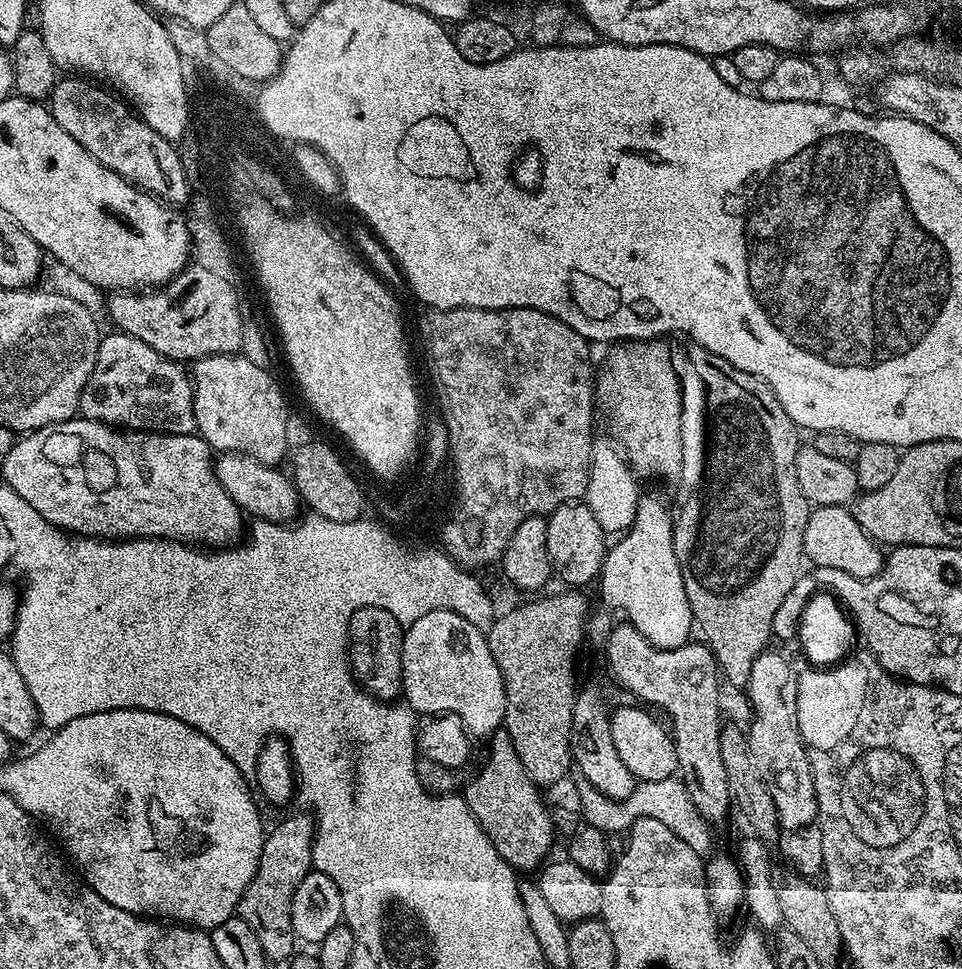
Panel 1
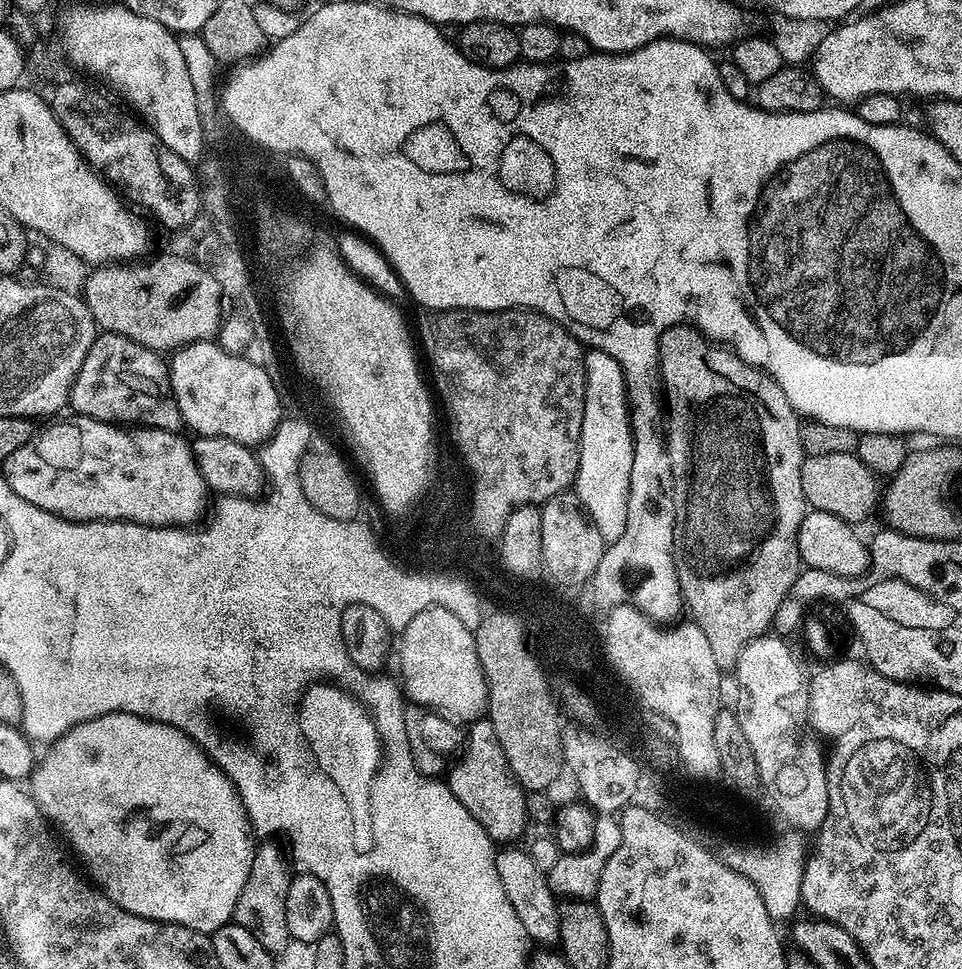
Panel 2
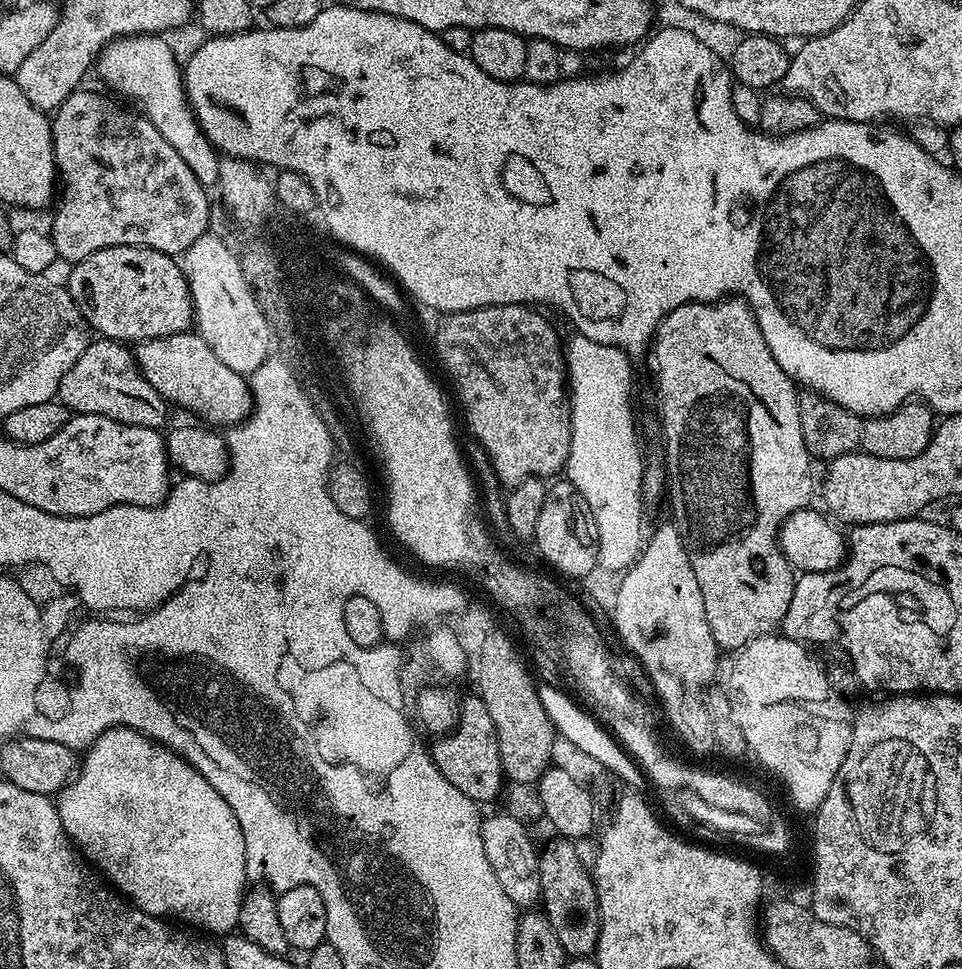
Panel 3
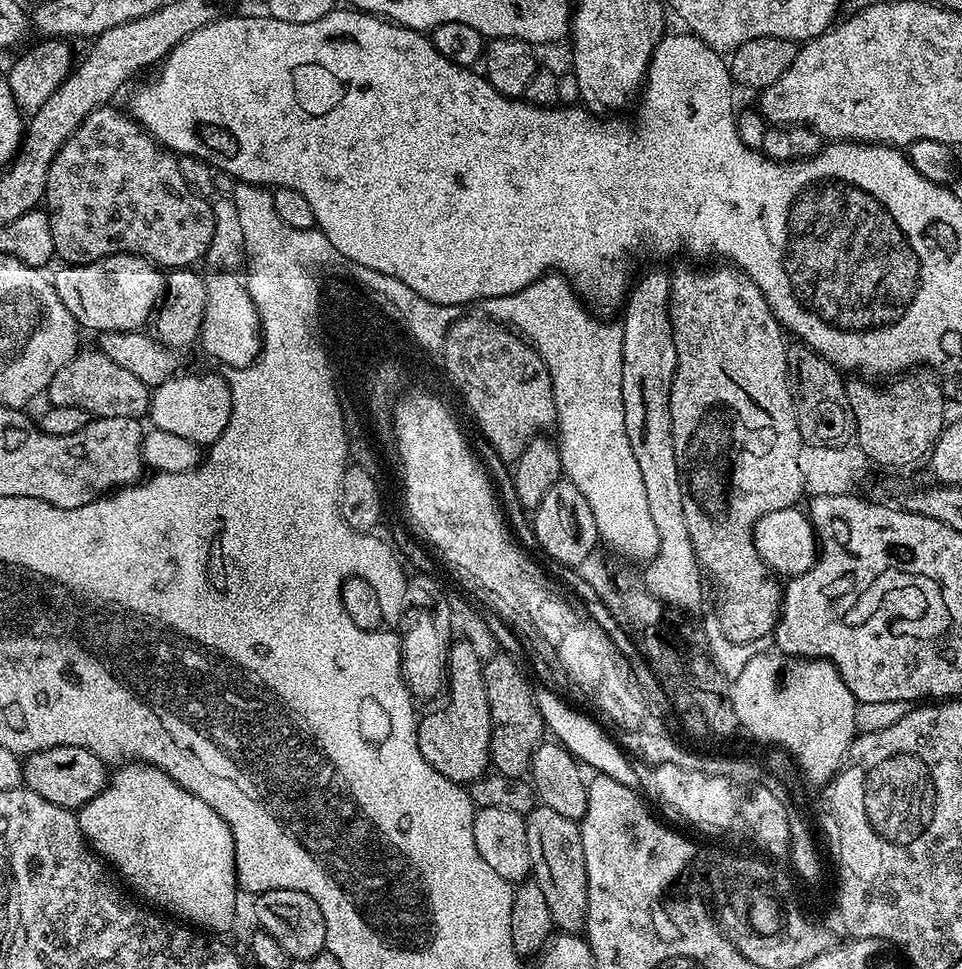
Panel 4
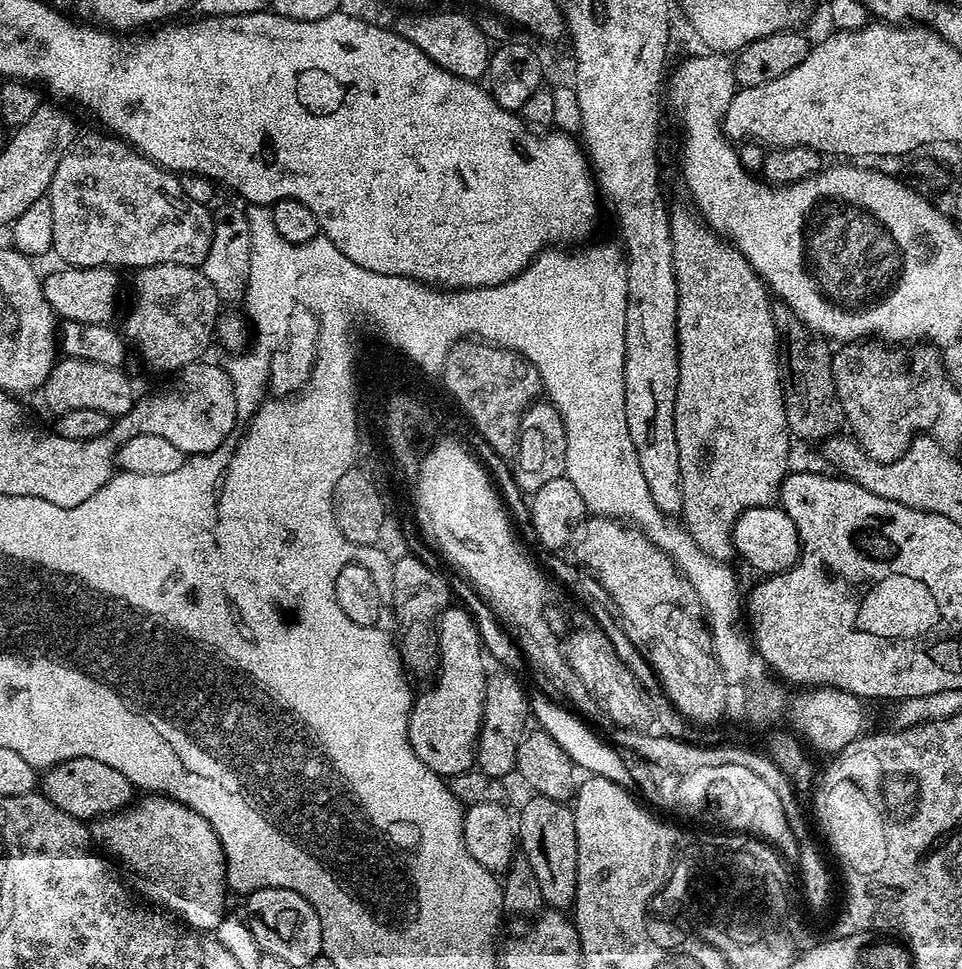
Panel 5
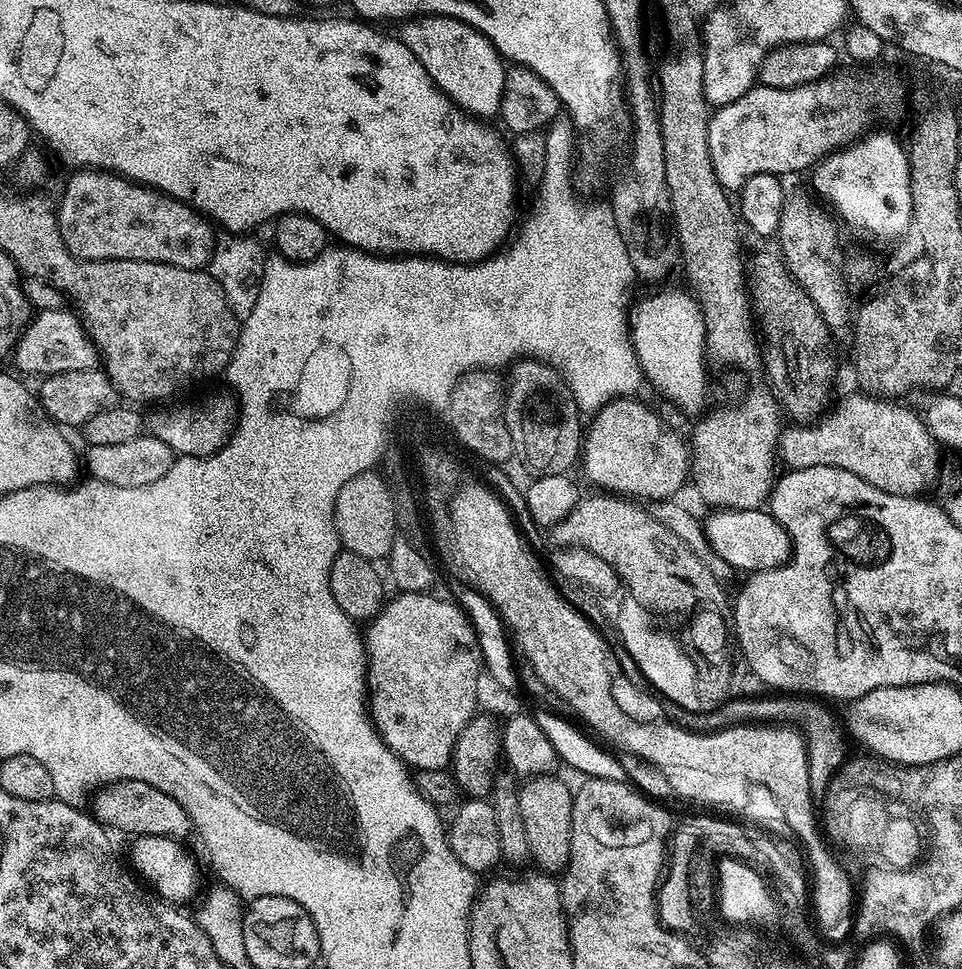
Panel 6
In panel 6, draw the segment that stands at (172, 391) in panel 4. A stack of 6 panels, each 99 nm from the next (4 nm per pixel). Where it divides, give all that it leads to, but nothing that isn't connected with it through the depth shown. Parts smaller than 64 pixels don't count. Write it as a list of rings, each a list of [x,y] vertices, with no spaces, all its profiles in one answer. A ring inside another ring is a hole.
[[[210,394],[202,400],[170,406],[166,404],[145,417],[145,431],[170,446],[177,455],[202,458],[217,452],[236,426],[238,404],[233,395]]]

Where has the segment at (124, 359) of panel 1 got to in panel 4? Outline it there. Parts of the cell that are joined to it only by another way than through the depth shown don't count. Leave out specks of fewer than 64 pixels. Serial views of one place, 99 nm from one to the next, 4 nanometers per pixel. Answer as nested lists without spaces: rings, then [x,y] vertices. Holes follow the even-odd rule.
[[[99,350],[92,352],[77,351],[76,357],[54,378],[50,378],[50,386],[46,393],[47,403],[53,408],[58,406],[78,406],[86,410],[92,418],[115,418],[117,420],[135,420],[149,411],[150,388],[143,384],[130,370],[122,370],[106,354]]]

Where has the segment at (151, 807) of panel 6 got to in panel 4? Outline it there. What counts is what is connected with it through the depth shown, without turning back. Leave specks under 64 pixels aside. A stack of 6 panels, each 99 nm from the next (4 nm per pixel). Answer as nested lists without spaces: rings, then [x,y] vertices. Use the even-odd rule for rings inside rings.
[[[54,746],[37,752],[27,753],[23,757],[23,787],[34,790],[46,802],[62,806],[69,810],[79,810],[89,804],[95,796],[100,795],[104,785],[110,779],[110,772],[105,761],[99,760],[90,750],[78,746]]]

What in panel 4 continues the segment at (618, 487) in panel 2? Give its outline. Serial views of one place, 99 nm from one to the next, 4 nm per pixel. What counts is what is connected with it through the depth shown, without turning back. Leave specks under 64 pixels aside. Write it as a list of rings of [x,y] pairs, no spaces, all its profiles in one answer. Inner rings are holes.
[[[545,274],[514,294],[483,301],[482,308],[485,317],[523,336],[546,362],[556,403],[554,428],[555,431],[560,431],[558,447],[560,461],[564,467],[563,475],[574,486],[578,486],[578,490],[582,490],[582,498],[590,502],[597,537],[603,543],[605,540],[614,551],[621,552],[632,560],[651,560],[660,543],[658,530],[654,527],[654,518],[650,518],[650,509],[646,506],[646,489],[642,487],[642,473],[638,471],[634,450],[630,450],[630,438],[626,438],[626,418],[622,410],[623,327],[619,323],[607,324],[604,321],[607,319],[604,318],[597,319],[576,295],[572,285],[560,274]]]

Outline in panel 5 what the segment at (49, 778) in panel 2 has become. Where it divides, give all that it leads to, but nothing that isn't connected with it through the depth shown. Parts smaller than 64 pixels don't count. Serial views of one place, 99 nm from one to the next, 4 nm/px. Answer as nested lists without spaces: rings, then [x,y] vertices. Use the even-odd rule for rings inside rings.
[[[148,794],[145,797],[145,800],[137,799],[123,810],[99,817],[91,825],[90,835],[99,847],[101,844],[105,848],[103,851],[113,861],[116,859],[130,875],[137,876],[136,884],[140,887],[141,897],[149,896],[153,900],[151,901],[153,905],[163,906],[173,917],[183,921],[189,929],[199,930],[204,934],[211,933],[224,921],[226,915],[224,907],[228,904],[228,896],[230,897],[228,867],[224,861],[220,839],[214,834],[210,822],[202,818],[202,814],[190,810],[184,804],[173,800],[171,796]]]

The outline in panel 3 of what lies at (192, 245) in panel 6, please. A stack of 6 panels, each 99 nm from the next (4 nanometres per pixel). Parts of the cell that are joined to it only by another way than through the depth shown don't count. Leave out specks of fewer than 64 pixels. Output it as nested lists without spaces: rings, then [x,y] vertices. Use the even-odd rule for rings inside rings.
[[[77,90],[72,92],[70,98],[66,98],[66,102],[62,102],[62,106],[58,106],[54,115],[51,117],[52,145],[54,146],[54,154],[56,155],[56,170],[59,183],[62,185],[62,191],[59,193],[58,199],[54,204],[56,213],[52,216],[50,237],[59,259],[75,262],[82,258],[90,258],[90,254],[94,254],[103,248],[126,246],[127,244],[138,246],[139,248],[158,250],[162,254],[173,258],[181,257],[188,247],[192,246],[194,242],[198,241],[198,238],[201,238],[203,234],[209,231],[209,189],[204,187],[202,182],[194,176],[193,170],[190,170],[190,167],[186,166],[186,162],[182,160],[178,151],[174,150],[169,142],[166,142],[166,138],[139,111],[131,110],[132,112],[127,112],[122,105],[115,104],[110,97],[103,96],[100,92],[84,91]]]

